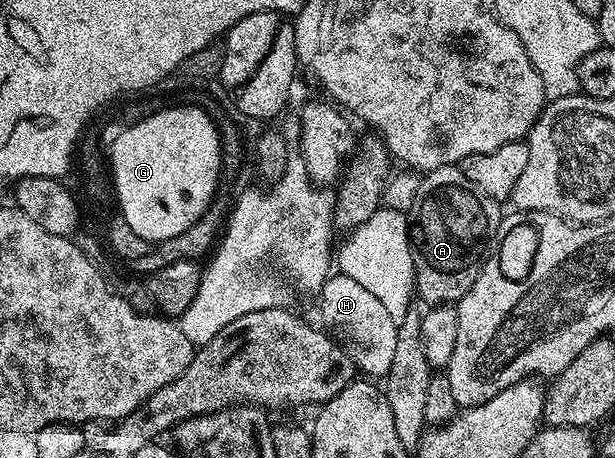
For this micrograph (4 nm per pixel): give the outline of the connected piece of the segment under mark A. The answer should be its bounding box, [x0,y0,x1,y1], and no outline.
[409,164,501,306]

